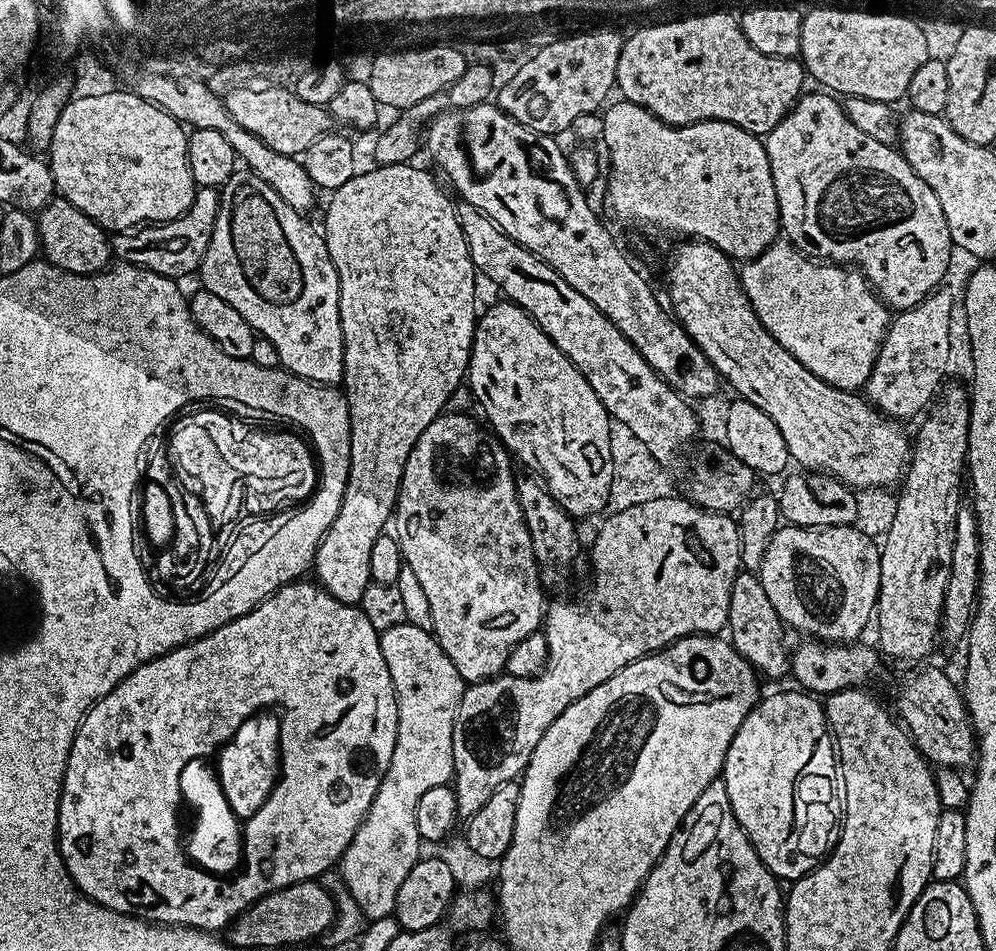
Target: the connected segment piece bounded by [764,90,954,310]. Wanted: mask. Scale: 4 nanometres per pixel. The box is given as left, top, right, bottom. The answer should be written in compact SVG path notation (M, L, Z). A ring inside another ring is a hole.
M824 90L816 91L820 92L805 91L800 99L788 109L788 115L784 120L778 122L778 126L774 126L774 130L770 130L764 140L764 149L768 155L770 170L774 178L774 190L778 198L780 227L783 235L788 235L785 236L787 243L809 258L841 266L855 266L868 281L872 291L889 309L903 310L918 306L918 302L922 302L931 292L937 291L943 285L940 283L943 282L944 275L948 272L948 263L952 260L954 245L950 238L950 230L946 226L946 214L942 214L942 206L938 206L938 198L934 198L934 190L930 190L930 186L926 186L926 182L922 182L922 178L914 174L914 170L895 147L878 142L876 138L854 126L854 122L850 122L850 118L844 113L843 103L835 95Z

